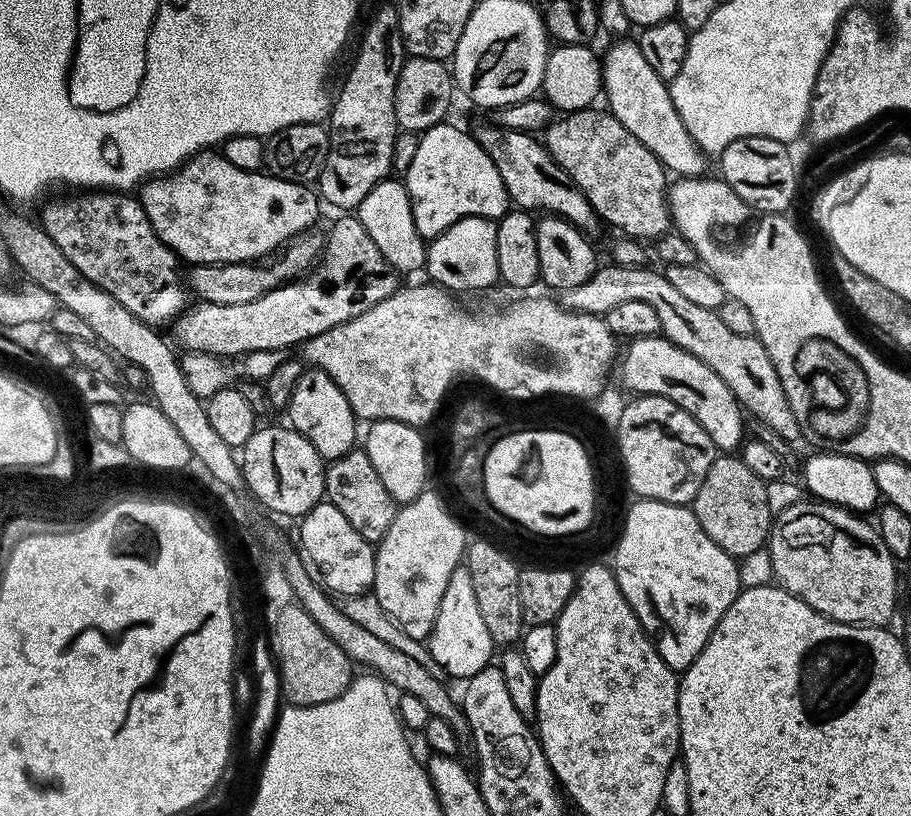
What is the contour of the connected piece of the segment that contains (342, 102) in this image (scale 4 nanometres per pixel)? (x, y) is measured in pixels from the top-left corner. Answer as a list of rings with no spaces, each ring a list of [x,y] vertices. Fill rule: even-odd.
[[[384,4],[368,20],[364,33],[360,36],[360,49],[352,60],[352,69],[330,104],[330,115],[326,120],[329,136],[329,153],[318,177],[318,196],[325,205],[333,204],[336,210],[359,209],[362,198],[374,190],[384,180],[389,179],[393,171],[392,155],[394,154],[394,138],[398,131],[395,118],[395,83],[398,82],[399,71],[406,59],[404,39],[400,37],[400,13],[395,7]]]

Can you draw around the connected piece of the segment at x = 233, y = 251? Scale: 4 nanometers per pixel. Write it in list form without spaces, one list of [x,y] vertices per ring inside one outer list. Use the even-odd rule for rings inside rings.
[[[205,150],[185,160],[176,171],[145,180],[139,185],[138,199],[146,210],[146,218],[150,218],[150,226],[154,226],[154,234],[158,234],[158,238],[162,238],[162,242],[170,246],[170,250],[174,250],[181,261],[192,266],[246,264],[271,257],[277,250],[283,249],[289,240],[315,225],[312,223],[321,205],[317,193],[310,189],[303,183],[286,181],[264,170],[238,170],[238,166],[234,166],[234,162],[230,162],[219,151]]]

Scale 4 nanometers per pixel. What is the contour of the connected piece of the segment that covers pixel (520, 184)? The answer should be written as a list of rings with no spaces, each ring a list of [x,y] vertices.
[[[483,122],[474,128],[478,146],[490,154],[494,166],[498,166],[498,174],[502,174],[502,182],[508,191],[508,199],[517,209],[537,210],[544,214],[560,216],[569,220],[573,226],[585,234],[592,234],[602,221],[590,202],[573,184],[570,174],[562,170],[554,162],[547,148],[533,133],[520,132],[518,129],[497,128],[489,122]]]

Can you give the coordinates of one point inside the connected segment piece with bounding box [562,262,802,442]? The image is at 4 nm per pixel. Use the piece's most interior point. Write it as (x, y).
(741, 361)

